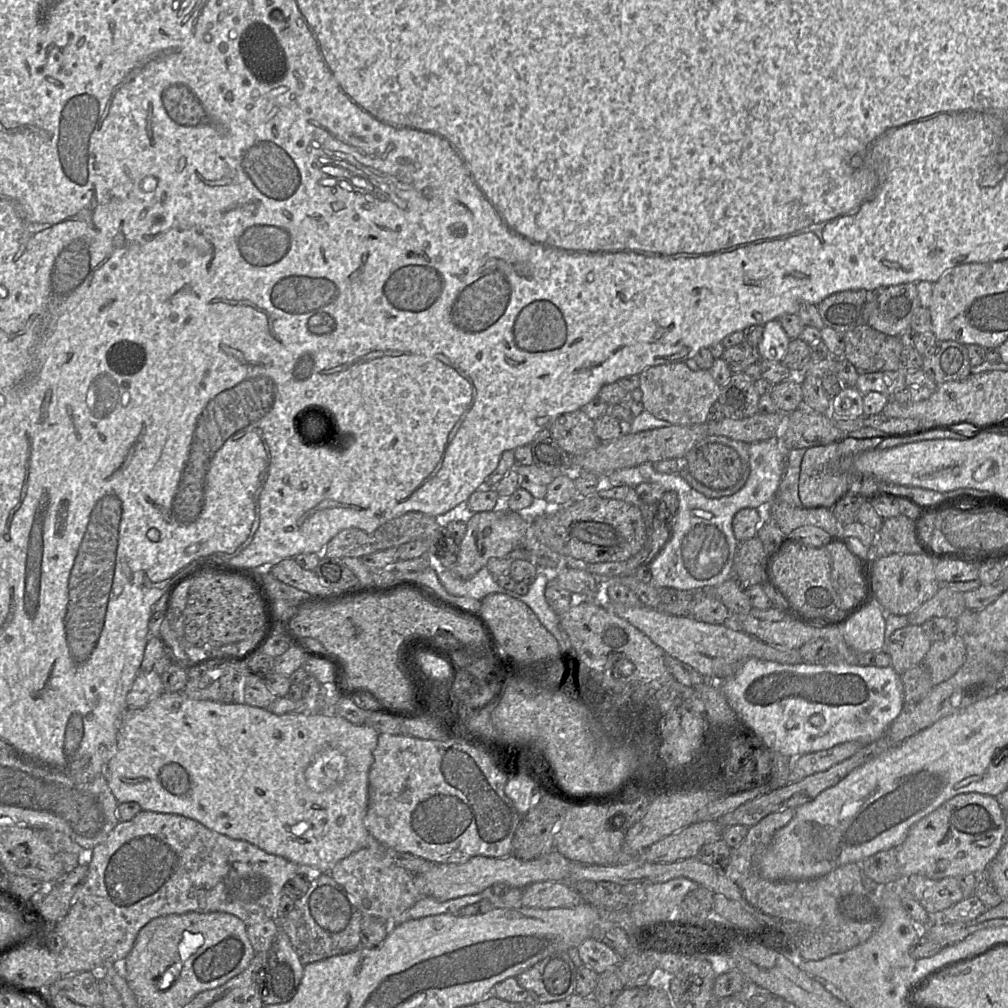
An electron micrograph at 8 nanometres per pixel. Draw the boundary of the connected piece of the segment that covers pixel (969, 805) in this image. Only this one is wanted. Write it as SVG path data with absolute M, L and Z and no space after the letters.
M958 794L916 822L898 847L900 877L917 874L929 879L983 873L1006 839L1004 811L993 796Z

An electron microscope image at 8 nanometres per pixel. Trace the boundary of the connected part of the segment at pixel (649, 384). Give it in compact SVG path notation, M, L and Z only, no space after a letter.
M668 363L649 367L639 374L639 389L644 410L671 425L707 423L710 407L718 401L721 387L709 370L691 370L685 363Z

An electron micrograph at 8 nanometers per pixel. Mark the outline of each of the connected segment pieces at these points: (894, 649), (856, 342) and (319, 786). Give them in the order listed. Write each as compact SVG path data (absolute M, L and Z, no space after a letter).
M910 625L893 632L888 640L886 651L891 657L891 665L900 675L908 669L922 663L932 641L926 636L921 625Z
M867 324L843 334L843 357L851 362L858 374L901 369L903 345L898 336L884 334Z
M163 691L159 696L155 699L151 700L147 705L142 708L137 709L127 709L122 719L120 720L120 725L118 729L117 735L117 745L116 750L112 757L109 759L106 768L105 768L105 777L108 782L108 786L110 787L114 797L116 798L118 803L123 802L137 802L142 810L149 810L154 812L161 813L173 813L179 814L188 818L192 818L206 826L207 828L224 834L233 839L246 840L251 844L254 844L266 851L267 853L279 855L284 857L299 866L311 866L315 869L320 870L321 872L330 872L331 869L342 859L351 855L352 853L360 850L363 847L367 846L367 838L369 836L368 830L364 825L364 818L368 809L368 784L369 784L369 771L373 764L374 757L373 751L378 743L379 732L369 726L369 725L355 725L348 720L344 719L341 716L338 716L333 713L317 713L317 714L284 714L277 715L270 712L267 708L260 708L256 706L251 706L246 703L221 703L211 700L195 700L189 698L181 691L177 692L165 692Z

